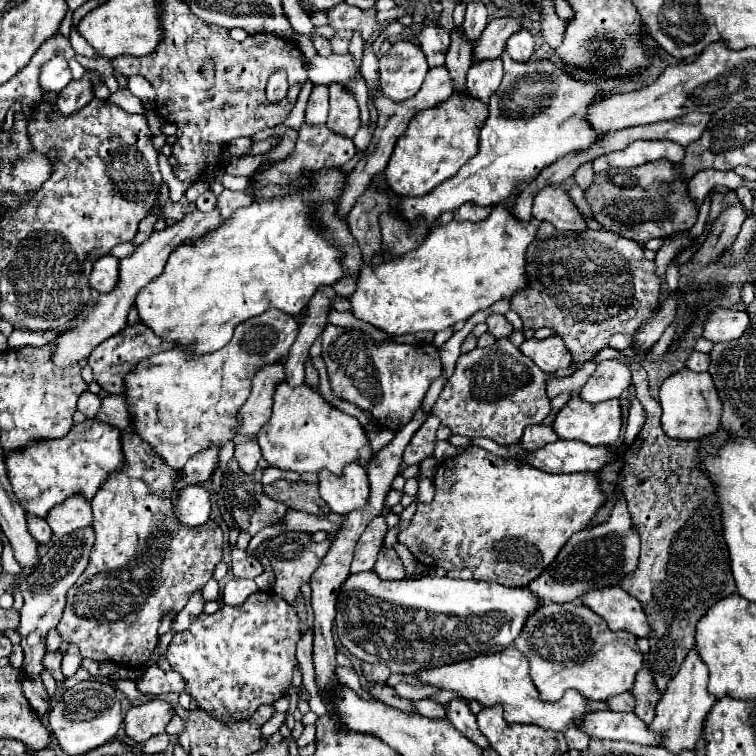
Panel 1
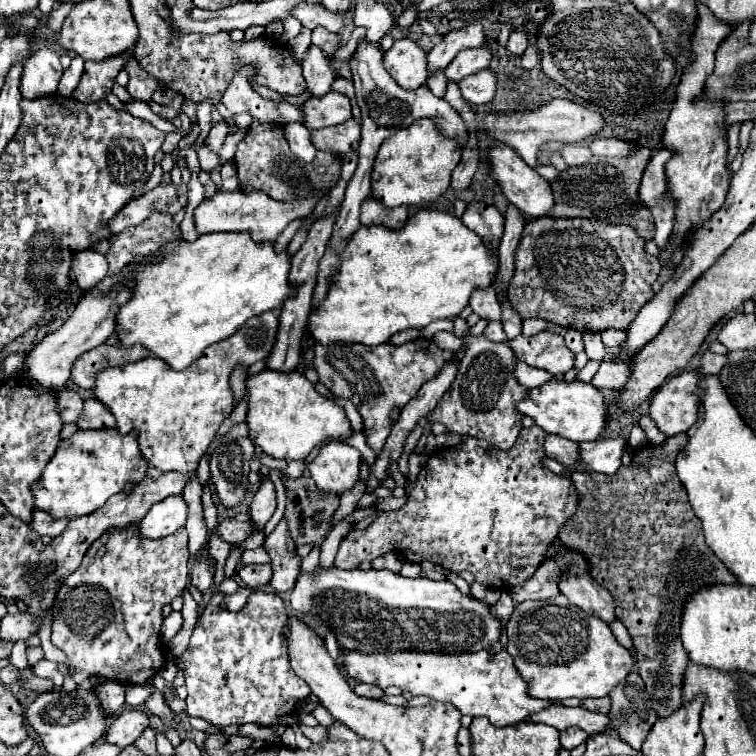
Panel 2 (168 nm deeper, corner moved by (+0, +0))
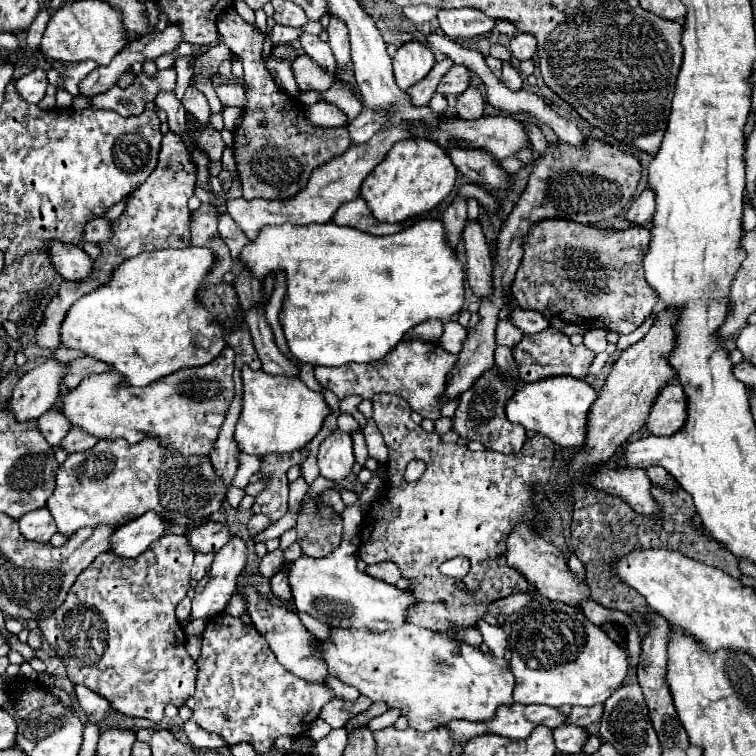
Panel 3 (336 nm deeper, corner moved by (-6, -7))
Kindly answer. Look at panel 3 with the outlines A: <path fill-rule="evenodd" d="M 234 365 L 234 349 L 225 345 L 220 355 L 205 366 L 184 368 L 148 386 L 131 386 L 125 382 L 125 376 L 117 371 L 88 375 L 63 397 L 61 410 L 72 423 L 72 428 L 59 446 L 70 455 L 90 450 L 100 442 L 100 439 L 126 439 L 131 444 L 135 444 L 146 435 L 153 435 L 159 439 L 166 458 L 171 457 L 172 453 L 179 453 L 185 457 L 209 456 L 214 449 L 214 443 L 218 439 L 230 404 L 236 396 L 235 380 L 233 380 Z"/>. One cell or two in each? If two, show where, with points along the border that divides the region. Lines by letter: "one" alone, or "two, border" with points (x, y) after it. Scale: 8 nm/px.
A: two, border (72, 427), (80, 427), (101, 438)

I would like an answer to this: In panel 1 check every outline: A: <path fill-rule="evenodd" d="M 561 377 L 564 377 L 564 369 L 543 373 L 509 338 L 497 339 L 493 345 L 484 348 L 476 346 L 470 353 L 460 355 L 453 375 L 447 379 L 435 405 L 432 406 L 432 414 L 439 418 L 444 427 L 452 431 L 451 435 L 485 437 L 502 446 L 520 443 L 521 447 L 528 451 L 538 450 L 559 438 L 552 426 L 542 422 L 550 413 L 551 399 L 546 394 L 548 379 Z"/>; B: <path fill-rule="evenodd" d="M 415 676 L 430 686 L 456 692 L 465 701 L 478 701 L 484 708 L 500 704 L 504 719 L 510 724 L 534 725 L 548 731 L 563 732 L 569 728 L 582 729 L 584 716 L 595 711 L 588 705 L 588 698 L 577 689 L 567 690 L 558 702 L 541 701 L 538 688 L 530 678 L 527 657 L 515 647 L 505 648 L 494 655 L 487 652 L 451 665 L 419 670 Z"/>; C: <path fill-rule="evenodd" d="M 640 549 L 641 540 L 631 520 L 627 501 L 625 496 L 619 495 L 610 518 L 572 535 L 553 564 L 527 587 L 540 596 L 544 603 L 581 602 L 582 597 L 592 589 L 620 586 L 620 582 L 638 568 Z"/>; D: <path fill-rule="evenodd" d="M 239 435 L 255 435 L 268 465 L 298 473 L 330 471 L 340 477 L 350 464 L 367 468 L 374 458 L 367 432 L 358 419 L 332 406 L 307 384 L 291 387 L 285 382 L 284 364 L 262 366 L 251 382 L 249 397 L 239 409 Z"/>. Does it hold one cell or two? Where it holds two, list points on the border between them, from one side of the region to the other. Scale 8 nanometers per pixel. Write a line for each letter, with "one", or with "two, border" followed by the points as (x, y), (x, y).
A: two, border (541, 424), (529, 424), (521, 433), (519, 442)
B: one
C: one
D: two, border (284, 382), (281, 382), (275, 388), (272, 394), (270, 416), (257, 431), (257, 435)

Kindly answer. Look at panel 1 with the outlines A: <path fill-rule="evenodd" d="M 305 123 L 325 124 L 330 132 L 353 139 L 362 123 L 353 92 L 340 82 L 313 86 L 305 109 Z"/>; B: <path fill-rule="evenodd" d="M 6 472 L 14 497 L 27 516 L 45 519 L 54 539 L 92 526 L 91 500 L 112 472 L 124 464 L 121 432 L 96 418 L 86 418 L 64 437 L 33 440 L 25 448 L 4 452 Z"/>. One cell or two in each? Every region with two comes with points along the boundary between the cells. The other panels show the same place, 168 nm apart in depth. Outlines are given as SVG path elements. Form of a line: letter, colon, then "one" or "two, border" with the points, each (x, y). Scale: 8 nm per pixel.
A: two, border (329, 86), (328, 111), (325, 124)
B: two, border (90, 501), (80, 494), (70, 495), (56, 504), (45, 515), (45, 518)

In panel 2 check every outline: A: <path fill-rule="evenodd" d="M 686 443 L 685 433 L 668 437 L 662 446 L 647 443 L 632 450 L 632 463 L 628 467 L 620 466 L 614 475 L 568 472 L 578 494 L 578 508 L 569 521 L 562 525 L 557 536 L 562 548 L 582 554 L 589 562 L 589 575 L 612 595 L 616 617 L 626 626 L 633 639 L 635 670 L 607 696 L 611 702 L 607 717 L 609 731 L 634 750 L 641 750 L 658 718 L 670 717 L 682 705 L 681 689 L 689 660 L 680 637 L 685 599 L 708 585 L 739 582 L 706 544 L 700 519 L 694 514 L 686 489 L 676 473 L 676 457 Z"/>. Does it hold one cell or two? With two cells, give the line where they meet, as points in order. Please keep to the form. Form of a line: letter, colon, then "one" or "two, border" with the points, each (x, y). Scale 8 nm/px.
A: two, border (635, 669), (649, 696), (651, 708), (659, 717)

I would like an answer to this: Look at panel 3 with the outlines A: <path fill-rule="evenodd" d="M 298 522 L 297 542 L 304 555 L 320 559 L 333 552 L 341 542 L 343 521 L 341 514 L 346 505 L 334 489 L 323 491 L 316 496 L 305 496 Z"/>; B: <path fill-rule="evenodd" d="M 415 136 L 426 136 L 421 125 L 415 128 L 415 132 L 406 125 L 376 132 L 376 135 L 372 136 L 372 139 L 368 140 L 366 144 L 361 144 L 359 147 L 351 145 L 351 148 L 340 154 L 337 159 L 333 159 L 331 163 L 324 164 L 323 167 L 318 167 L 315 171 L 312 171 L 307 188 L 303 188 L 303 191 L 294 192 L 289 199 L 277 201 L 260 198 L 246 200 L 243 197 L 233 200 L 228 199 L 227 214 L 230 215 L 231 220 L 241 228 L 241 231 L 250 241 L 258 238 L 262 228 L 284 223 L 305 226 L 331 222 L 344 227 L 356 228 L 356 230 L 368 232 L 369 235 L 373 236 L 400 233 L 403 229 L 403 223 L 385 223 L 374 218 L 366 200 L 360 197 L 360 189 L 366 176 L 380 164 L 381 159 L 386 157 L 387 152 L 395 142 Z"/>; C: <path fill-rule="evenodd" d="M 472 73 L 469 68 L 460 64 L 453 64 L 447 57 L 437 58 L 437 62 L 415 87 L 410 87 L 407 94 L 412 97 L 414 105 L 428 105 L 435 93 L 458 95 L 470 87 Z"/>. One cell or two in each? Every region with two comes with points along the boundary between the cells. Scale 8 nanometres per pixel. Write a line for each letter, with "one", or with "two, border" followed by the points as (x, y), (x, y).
A: two, border (321, 495), (330, 506), (340, 514)
B: two, border (359, 197), (343, 203), (333, 213), (331, 221)
C: two, border (453, 64), (441, 77), (437, 84), (437, 92)

